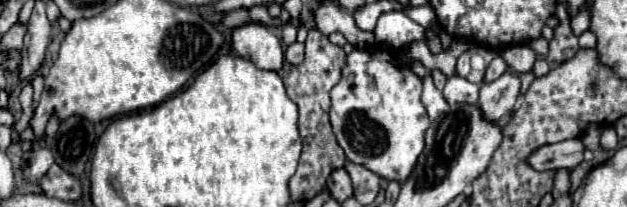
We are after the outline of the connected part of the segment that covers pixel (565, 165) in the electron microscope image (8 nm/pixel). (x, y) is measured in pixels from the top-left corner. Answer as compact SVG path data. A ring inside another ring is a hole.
M566 139L562 143L554 143L554 145L544 145L538 151L534 151L528 159L528 163L538 169L538 171L546 171L546 169L568 169L572 171L578 163L582 163L584 159L584 143L582 139Z

